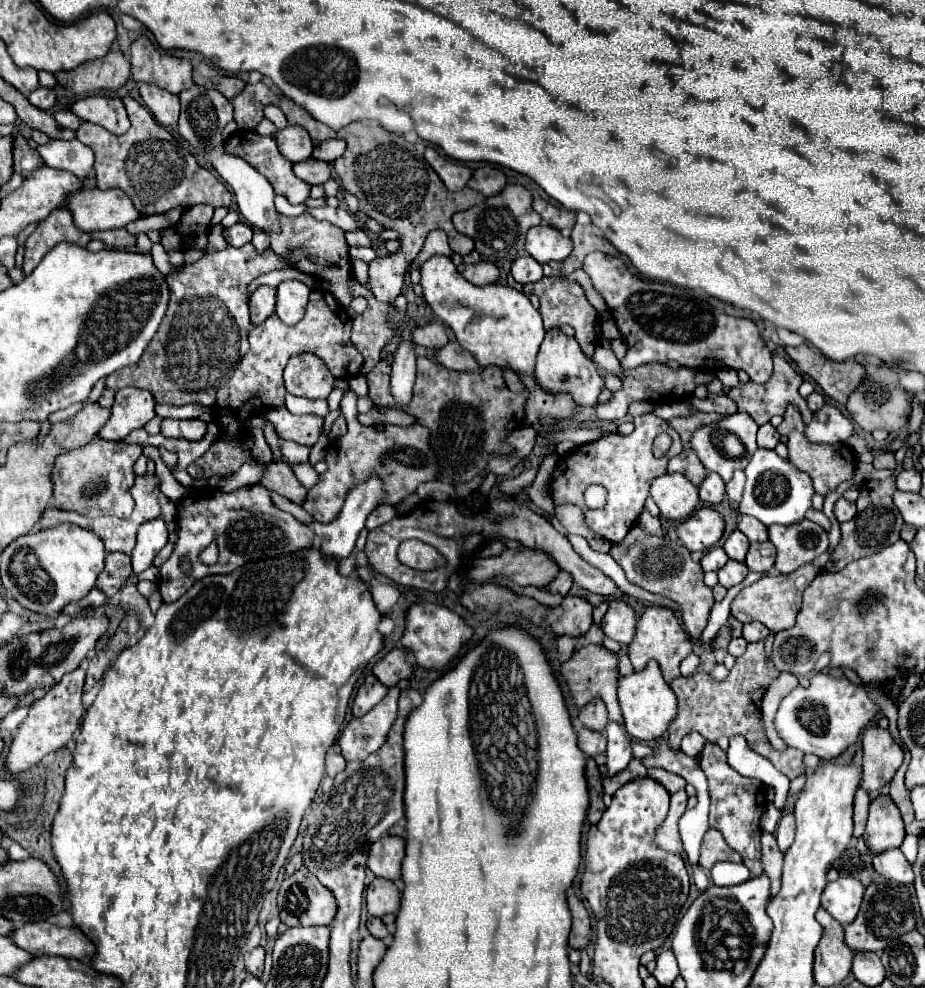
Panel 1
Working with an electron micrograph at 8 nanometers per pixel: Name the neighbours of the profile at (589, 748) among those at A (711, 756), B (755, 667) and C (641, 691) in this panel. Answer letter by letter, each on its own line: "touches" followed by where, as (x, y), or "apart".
A: apart
B: apart
C: apart

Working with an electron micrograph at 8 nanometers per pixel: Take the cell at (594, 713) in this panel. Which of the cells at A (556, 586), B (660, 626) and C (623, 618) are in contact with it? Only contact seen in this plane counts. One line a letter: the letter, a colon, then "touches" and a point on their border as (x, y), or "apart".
A: apart
B: apart
C: apart

